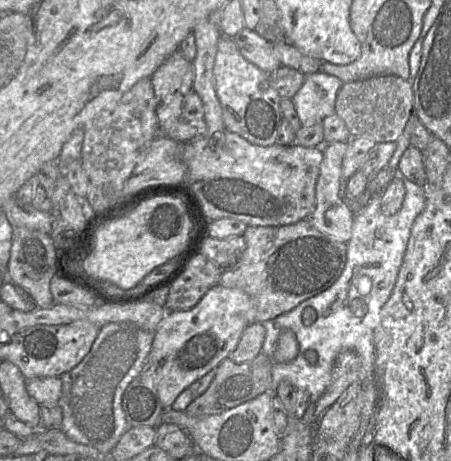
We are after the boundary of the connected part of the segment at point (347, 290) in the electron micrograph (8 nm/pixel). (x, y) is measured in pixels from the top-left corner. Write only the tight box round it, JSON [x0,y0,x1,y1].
[258,178,426,423]

